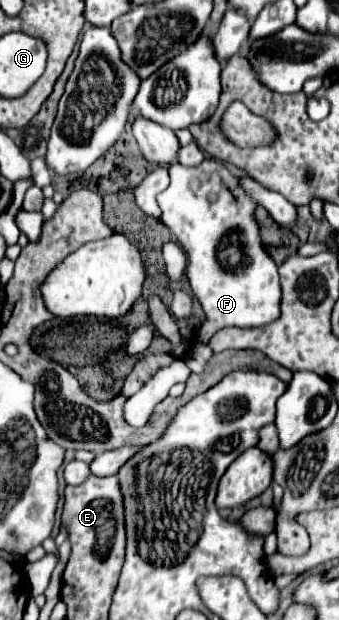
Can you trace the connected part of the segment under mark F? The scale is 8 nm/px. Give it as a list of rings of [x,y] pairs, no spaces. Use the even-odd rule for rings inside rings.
[[[214,158],[204,160],[196,168],[188,168],[182,164],[170,166],[170,186],[158,194],[158,206],[162,210],[162,224],[172,232],[176,242],[182,246],[188,264],[186,264],[186,276],[190,280],[192,294],[200,300],[206,320],[202,322],[196,342],[208,344],[214,332],[226,328],[226,326],[264,326],[266,322],[272,322],[280,314],[280,282],[278,282],[278,266],[276,262],[262,250],[260,238],[258,238],[258,226],[254,220],[256,204],[244,194],[244,190],[238,184],[238,176],[234,176],[226,166],[216,162]],[[236,234],[238,244],[242,246],[242,260],[236,266],[222,266],[218,260],[218,248],[224,236]]]

